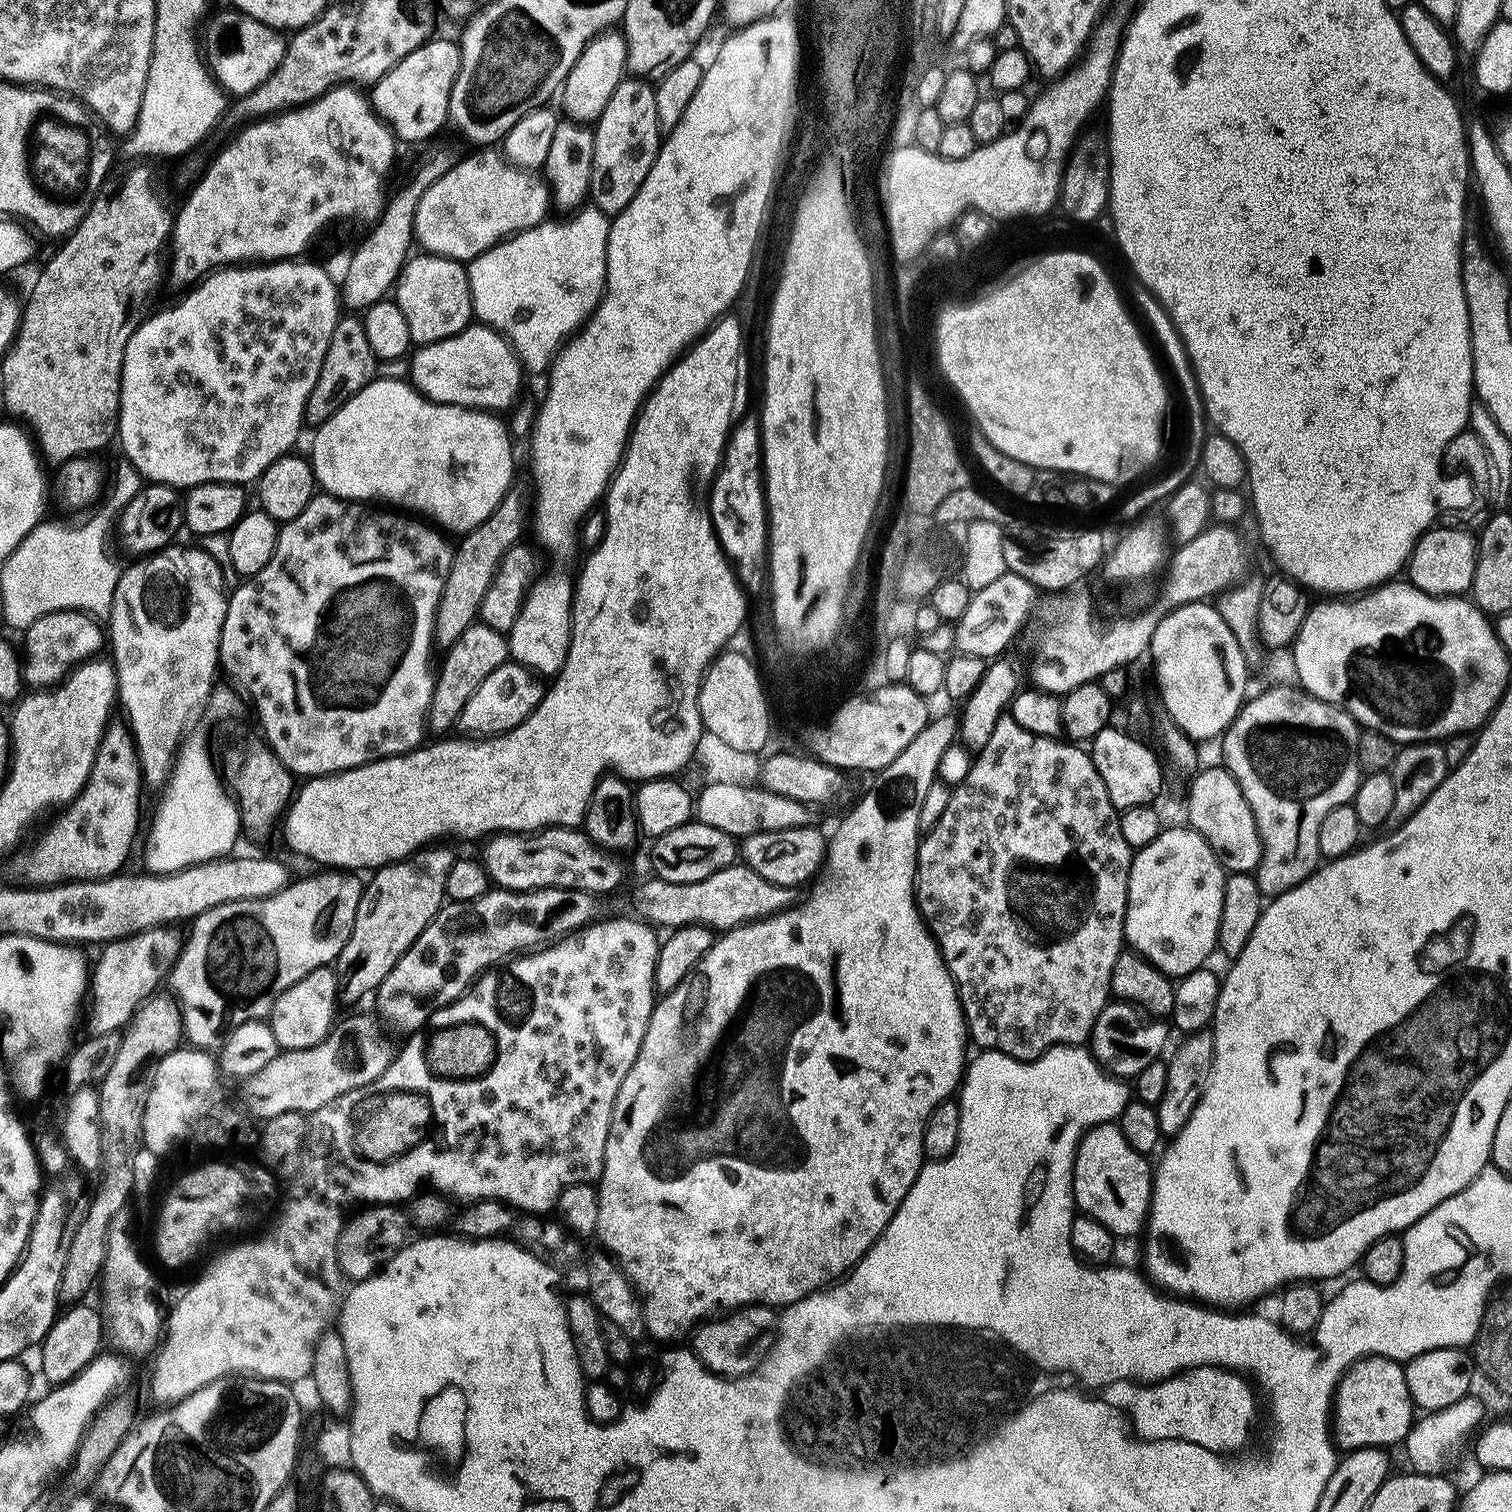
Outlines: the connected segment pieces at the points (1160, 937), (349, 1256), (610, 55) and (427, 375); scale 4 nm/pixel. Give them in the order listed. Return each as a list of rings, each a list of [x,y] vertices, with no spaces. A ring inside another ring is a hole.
[[[1191,827],[1164,830],[1152,845],[1135,853],[1130,874],[1130,894],[1124,939],[1133,952],[1142,954],[1162,974],[1183,978],[1201,971],[1204,964],[1217,951],[1222,922],[1222,898],[1226,869],[1216,851]]]
[[[369,1206],[353,1215],[338,1242],[340,1269],[349,1281],[359,1282],[377,1276],[395,1256],[408,1247],[414,1224],[407,1211],[396,1206]]]
[[[613,30],[594,37],[590,46],[586,46],[582,58],[578,58],[578,66],[570,70],[570,78],[562,89],[563,115],[574,124],[595,125],[602,118],[606,106],[610,106],[614,90],[618,90],[628,75],[628,43],[624,41],[623,35]]]
[[[471,326],[457,336],[428,342],[421,348],[424,349],[411,357],[410,380],[416,391],[432,403],[453,404],[455,408],[474,408],[493,414],[505,414],[515,406],[526,372],[515,349],[495,329]]]

